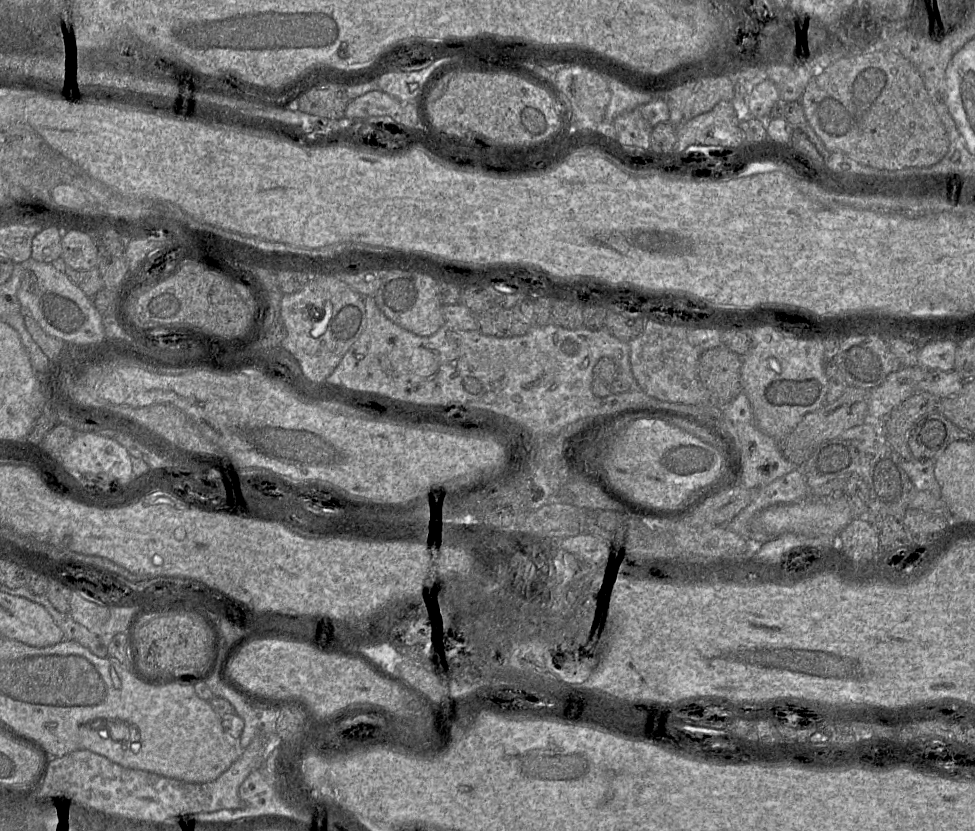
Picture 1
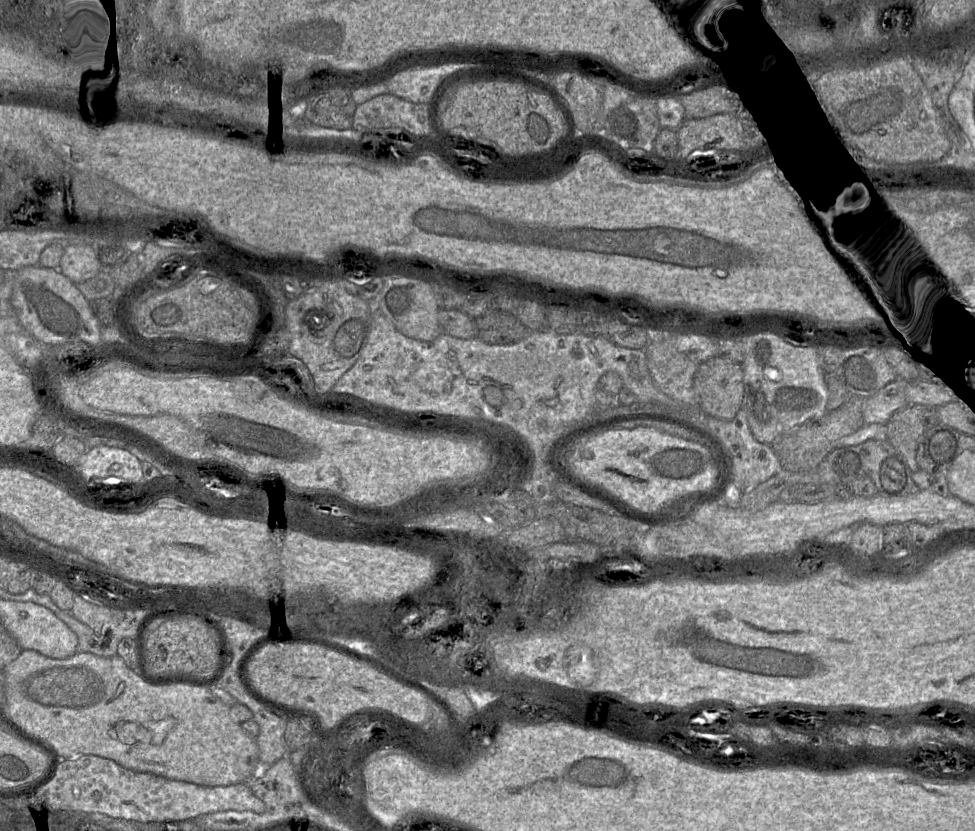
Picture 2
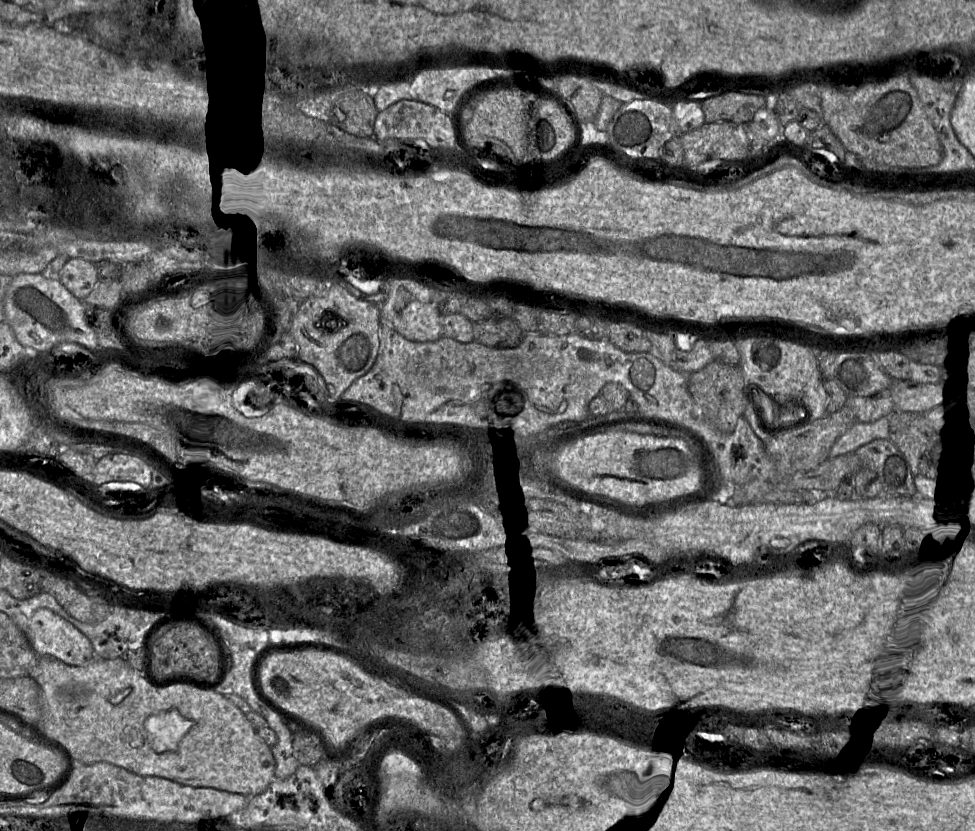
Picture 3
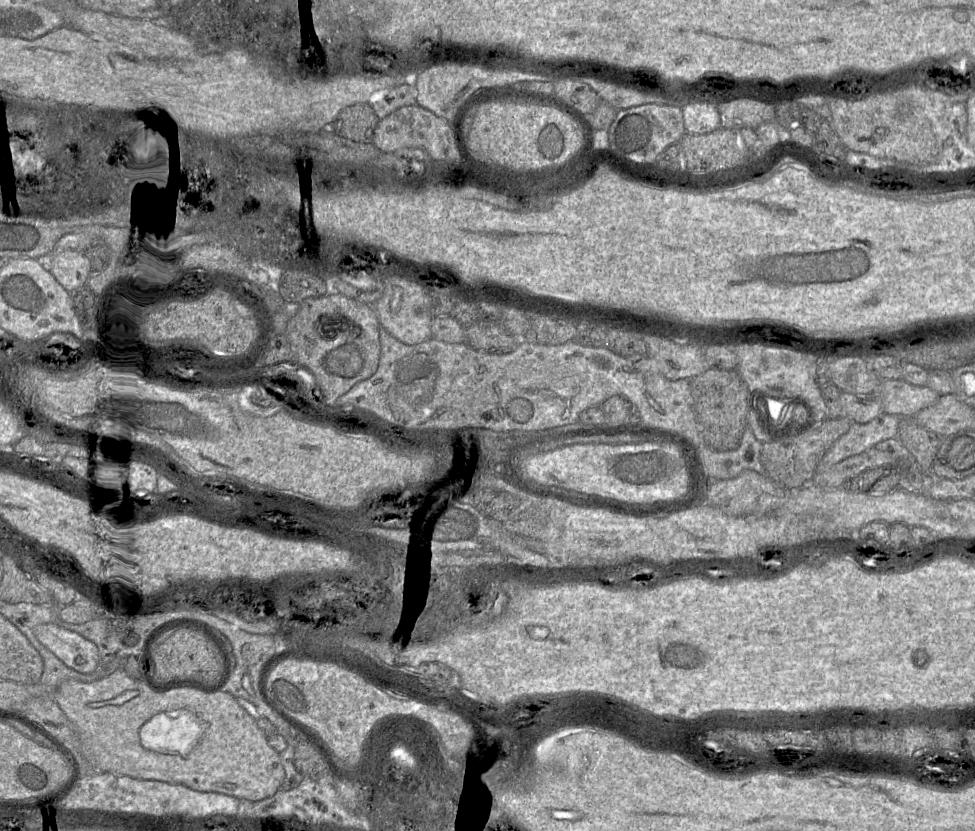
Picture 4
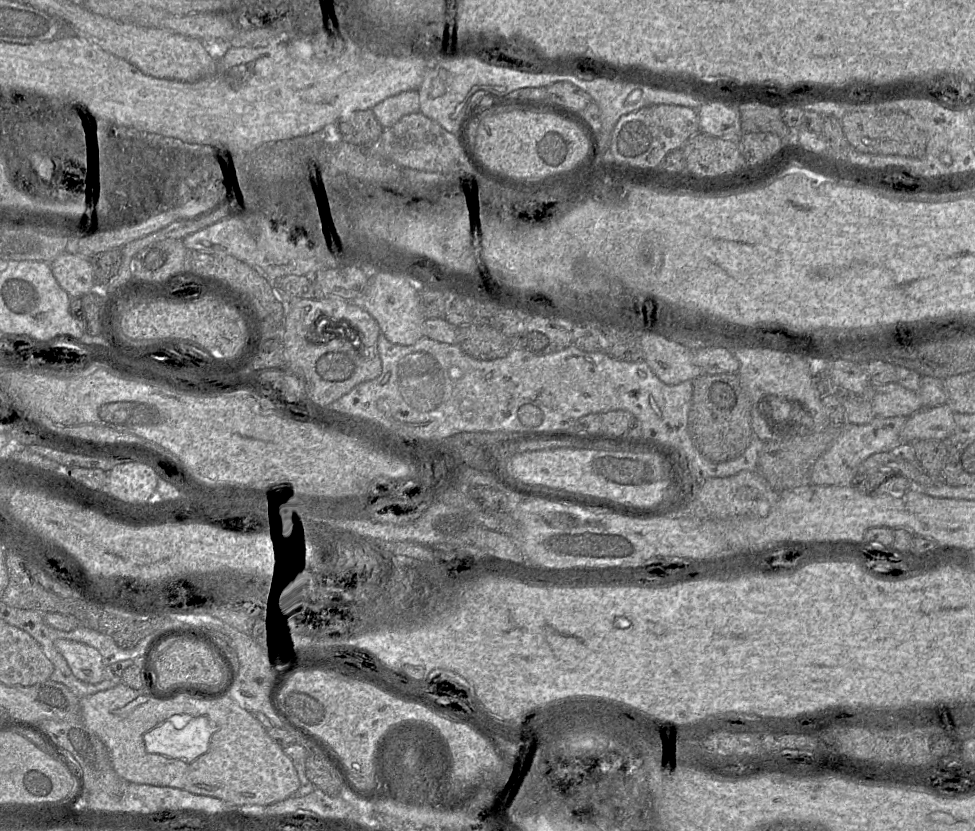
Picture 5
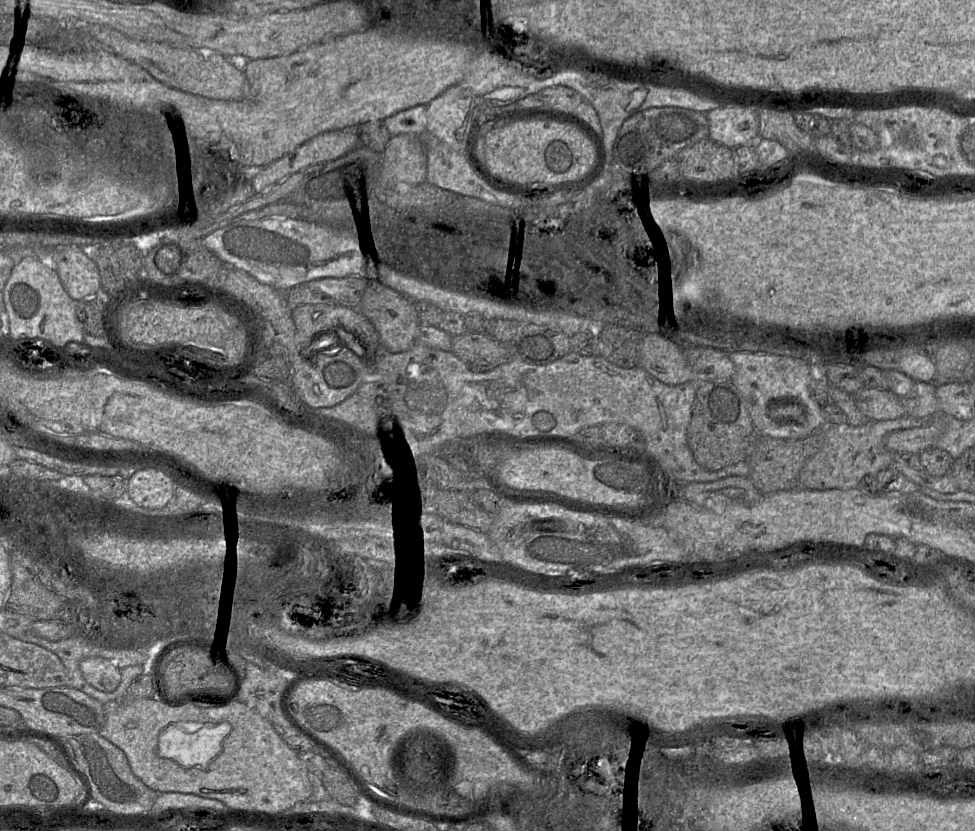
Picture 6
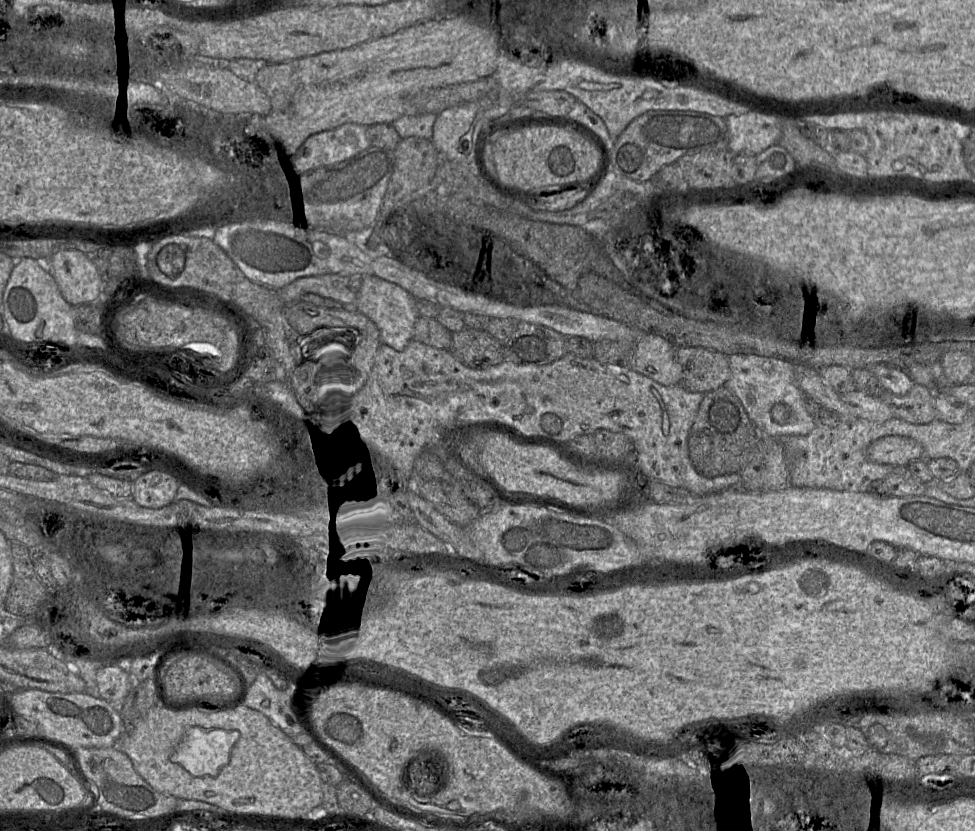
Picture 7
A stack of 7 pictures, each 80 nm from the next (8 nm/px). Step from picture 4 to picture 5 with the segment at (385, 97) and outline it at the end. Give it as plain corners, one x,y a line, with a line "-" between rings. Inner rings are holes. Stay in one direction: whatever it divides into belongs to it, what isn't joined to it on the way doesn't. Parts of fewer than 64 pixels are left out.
409,90
390,96
372,110
383,128
390,128
403,116
420,111
418,91

